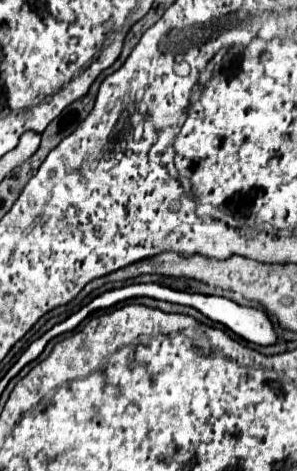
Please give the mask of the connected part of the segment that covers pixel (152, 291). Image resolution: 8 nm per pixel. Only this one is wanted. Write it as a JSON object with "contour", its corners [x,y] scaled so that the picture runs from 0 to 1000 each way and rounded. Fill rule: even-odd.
{"contour":[[[485,601],[485,605],[424,605],[411,614],[384,614],[384,618],[364,618],[364,622],[343,622],[337,631],[323,631],[310,643],[290,648],[290,660],[269,660],[256,665],[256,673],[222,690],[222,699],[249,699],[263,694],[290,669],[306,669],[310,660],[330,660],[330,656],[364,656],[404,639],[424,639],[424,635],[444,635],[444,631],[512,631],[512,635],[539,635],[539,639],[572,639],[572,643],[606,643],[606,648],[633,648],[633,652],[653,652],[667,656],[680,669],[694,669],[700,677],[714,677],[721,686],[741,686],[768,699],[781,699],[788,711],[842,724],[842,728],[869,728],[869,732],[916,732],[936,724],[923,699],[916,699],[916,686],[909,677],[896,673],[896,665],[855,656],[855,652],[815,652],[761,631],[714,631],[714,626],[673,626],[673,622],[626,622],[626,618],[586,618],[572,609],[552,609],[552,605],[532,605],[532,601]]]}

